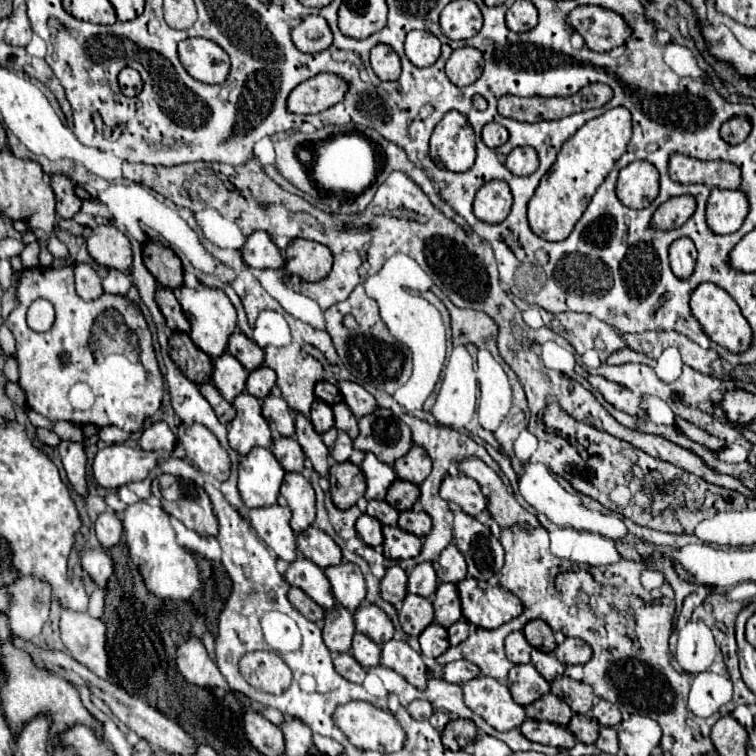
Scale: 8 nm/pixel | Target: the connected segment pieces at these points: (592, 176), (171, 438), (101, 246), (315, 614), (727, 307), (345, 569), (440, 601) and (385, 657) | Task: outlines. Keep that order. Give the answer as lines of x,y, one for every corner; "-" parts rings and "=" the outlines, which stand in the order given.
622,106
606,110
602,116
586,122
574,136
570,136
558,152
552,168
542,176
534,196
528,202
528,222
536,236
548,242
566,240
574,224
584,214
598,186
614,168
618,158
626,152
632,136
630,112
=
166,422
150,424
150,426
142,432
142,438
140,438
142,450
168,450
168,452
174,452
176,444
178,444
178,440
176,440
176,436
170,432
170,428
168,428
=
96,226
86,236
86,250
98,266
126,272
132,266
132,250
128,238
114,226
=
292,586
290,590
288,590
288,600
290,600
290,604
302,614
302,616
306,616
310,622
320,622
322,618
324,618
324,608
320,608
310,596
306,596
300,588
296,588
296,586
=
700,284
690,298
690,308
694,318
702,324
704,332
708,334
708,338
712,342
716,342
718,346
724,346
726,350
738,354
738,352
746,352
752,344
752,328
748,324
748,320
742,316
736,300
732,300
732,296
728,296
728,292
724,292
722,288
718,288
716,284
=
338,564
324,568
332,596
338,604
354,612
366,598
366,580
356,564
=
440,584
434,592
432,606
434,606
434,622
440,624
442,628
448,628
462,618
460,596
454,584
=
388,640
382,646
382,666
404,676
414,688
424,690
428,682
426,666
422,662
420,652
412,650
404,640

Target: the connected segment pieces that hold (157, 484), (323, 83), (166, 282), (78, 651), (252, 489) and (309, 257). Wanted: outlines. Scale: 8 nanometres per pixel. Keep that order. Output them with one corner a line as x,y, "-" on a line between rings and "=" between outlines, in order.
160,474
152,482
152,494
162,502
162,508
178,518
186,528
202,534
216,536
218,520
212,510
208,494
190,480
172,474
=
318,74
300,82
288,96
288,112
318,114
344,98
348,84
334,74
=
148,238
142,244
142,260
144,260
144,266
148,268
148,272
160,282
160,286
170,288
170,290
182,286
182,282
184,282
182,262
170,248
=
62,608
60,632
64,646
80,664
100,678
108,676
108,654
104,648
106,626
102,620
92,618
88,612
=
252,448
238,464
238,490
248,508
272,506
280,494
284,468
266,448
=
296,238
288,244
284,250
284,260
284,268
292,276
298,276
306,282
322,280
332,270
332,252
326,246
304,238

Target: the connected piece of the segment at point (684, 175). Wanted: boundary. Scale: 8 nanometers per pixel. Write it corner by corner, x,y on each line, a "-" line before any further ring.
684,154
670,158
670,178
680,184
704,184
710,188
740,188
740,170
730,162
702,162

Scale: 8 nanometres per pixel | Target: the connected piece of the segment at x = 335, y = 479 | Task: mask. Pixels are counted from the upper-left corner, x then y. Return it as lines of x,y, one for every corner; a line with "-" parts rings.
342,462
334,464
330,468
330,492
332,492
332,502
340,510
352,508
366,490
366,480
362,470
352,464
352,462

